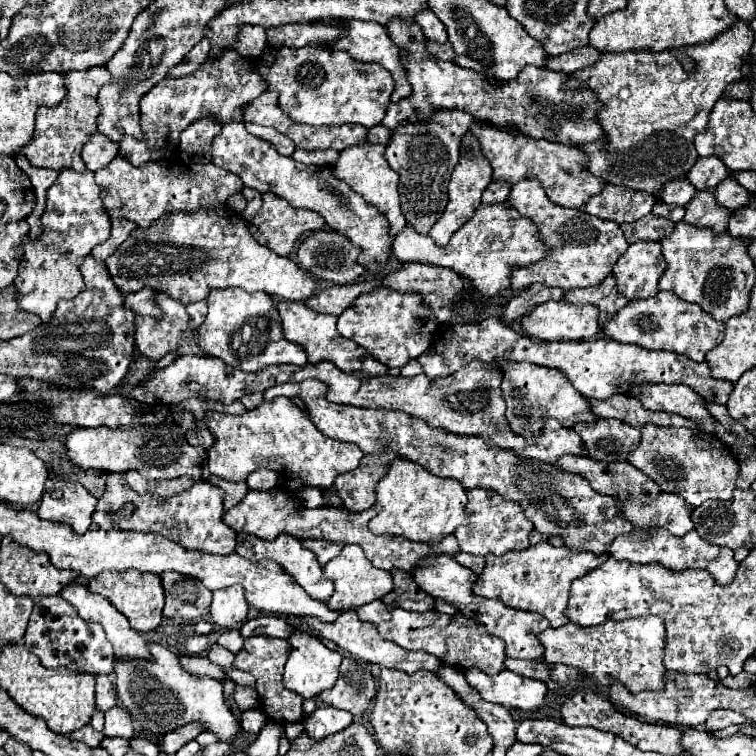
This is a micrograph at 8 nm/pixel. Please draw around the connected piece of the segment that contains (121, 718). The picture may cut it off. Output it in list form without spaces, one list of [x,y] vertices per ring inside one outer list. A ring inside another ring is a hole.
[[[112,707],[106,713],[106,725],[104,725],[106,737],[132,737],[132,719],[126,709]]]

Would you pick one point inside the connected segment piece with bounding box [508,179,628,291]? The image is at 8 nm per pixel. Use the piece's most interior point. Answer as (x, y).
(583, 249)

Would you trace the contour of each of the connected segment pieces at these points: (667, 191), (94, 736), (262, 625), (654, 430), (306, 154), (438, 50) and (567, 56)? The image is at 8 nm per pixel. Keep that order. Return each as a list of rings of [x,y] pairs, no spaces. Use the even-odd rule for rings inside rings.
[[[682,177],[682,179],[672,179],[670,183],[666,183],[660,199],[664,203],[674,203],[678,207],[686,207],[694,199],[694,195],[696,195],[694,185],[686,177]]]
[[[86,725],[86,727],[82,727],[80,731],[74,731],[74,733],[70,735],[70,739],[74,739],[74,741],[82,741],[82,743],[86,743],[88,747],[100,747],[102,733],[94,731],[90,725]]]
[[[260,615],[244,623],[240,627],[242,637],[252,637],[252,635],[270,635],[270,637],[290,637],[296,629],[288,625],[282,617],[278,615]]]
[[[646,425],[642,431],[642,443],[630,453],[630,463],[644,471],[650,479],[654,479],[664,493],[676,493],[680,495],[690,507],[700,507],[708,499],[730,499],[732,491],[736,489],[736,479],[740,465],[734,459],[732,451],[712,433],[704,433],[700,429],[686,429],[686,427],[658,427],[658,425]]]
[[[296,149],[292,155],[294,161],[306,163],[306,165],[330,165],[334,159],[338,159],[336,151],[304,151],[304,149]]]
[[[428,41],[428,43],[426,43],[426,49],[428,49],[432,55],[436,55],[438,59],[454,61],[454,57],[456,57],[456,53],[454,53],[452,47],[450,47],[450,41],[446,41],[446,43],[432,43],[432,41]]]
[[[588,45],[588,47],[574,49],[574,51],[568,51],[568,53],[564,53],[564,55],[558,55],[558,57],[550,57],[550,61],[546,63],[546,69],[570,75],[570,73],[574,73],[576,69],[584,69],[584,67],[596,63],[598,57],[600,57],[600,51],[594,51],[594,49]]]

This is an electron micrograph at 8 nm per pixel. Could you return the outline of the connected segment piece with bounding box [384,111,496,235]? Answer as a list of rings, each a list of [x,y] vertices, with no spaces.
[[[436,111],[426,121],[404,121],[390,137],[386,145],[386,161],[388,165],[400,173],[400,203],[402,211],[410,223],[410,227],[426,235],[430,227],[440,219],[446,199],[448,199],[448,183],[450,173],[456,167],[460,153],[460,139],[470,129],[470,125],[482,123],[488,127],[496,127],[494,123],[480,121],[472,115],[466,115],[462,111]]]

